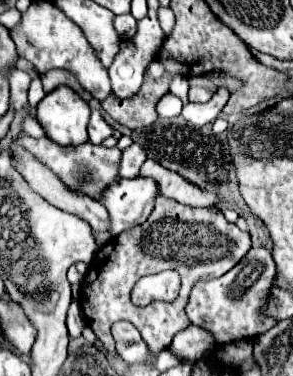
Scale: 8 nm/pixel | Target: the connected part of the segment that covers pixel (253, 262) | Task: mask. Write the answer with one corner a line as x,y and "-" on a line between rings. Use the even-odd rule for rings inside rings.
253,247
251,253
247,253
247,257
243,257
243,261
235,265
235,269
227,271
223,277
197,281
193,285
189,303
185,307
187,317
193,325
199,325
211,331
215,335
217,345
259,337
261,333
265,333
275,325
275,321
259,315
259,309
267,299
273,279
275,279
275,261
271,253
265,247
259,247
259,249

